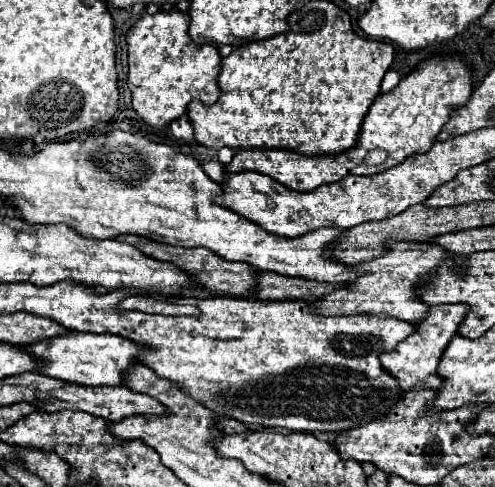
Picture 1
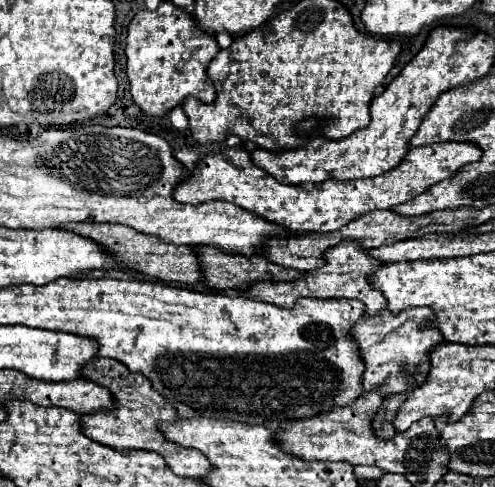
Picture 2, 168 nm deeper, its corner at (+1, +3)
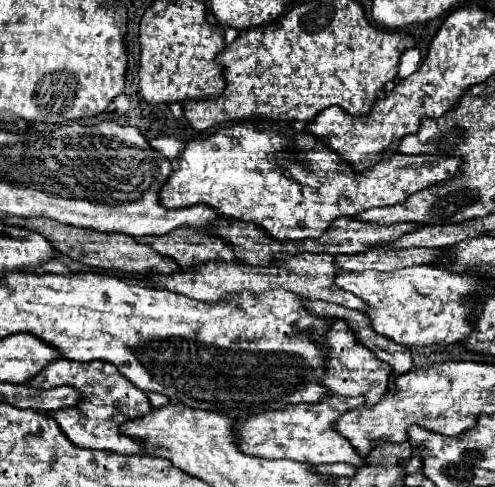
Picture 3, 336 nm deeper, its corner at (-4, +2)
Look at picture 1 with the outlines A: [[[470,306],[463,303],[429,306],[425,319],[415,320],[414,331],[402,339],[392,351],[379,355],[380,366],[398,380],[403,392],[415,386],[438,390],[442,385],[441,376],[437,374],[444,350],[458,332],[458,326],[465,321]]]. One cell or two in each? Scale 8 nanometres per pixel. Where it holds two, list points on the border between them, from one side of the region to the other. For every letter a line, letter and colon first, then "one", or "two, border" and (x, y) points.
A: one

